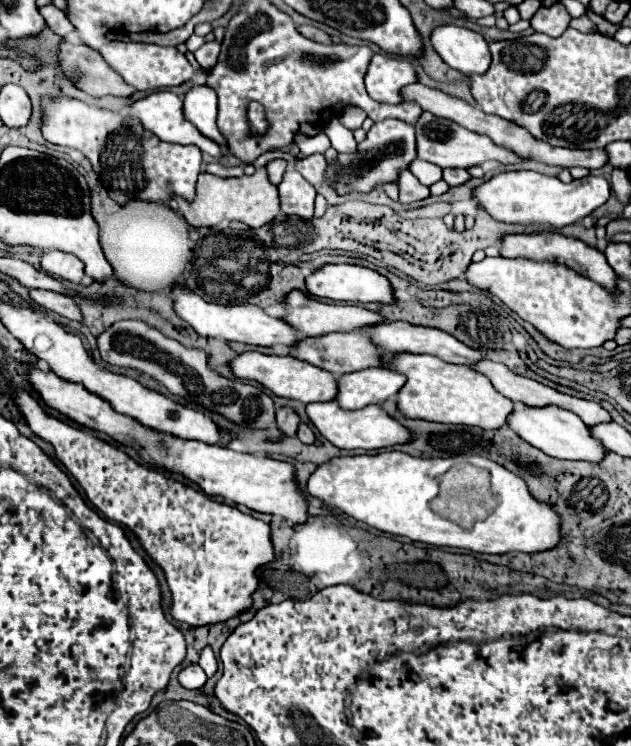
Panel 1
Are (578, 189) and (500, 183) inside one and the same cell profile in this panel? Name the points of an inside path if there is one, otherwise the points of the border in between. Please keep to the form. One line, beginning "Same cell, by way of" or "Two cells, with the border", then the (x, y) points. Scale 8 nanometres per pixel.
Same cell, by way of (576, 196)

